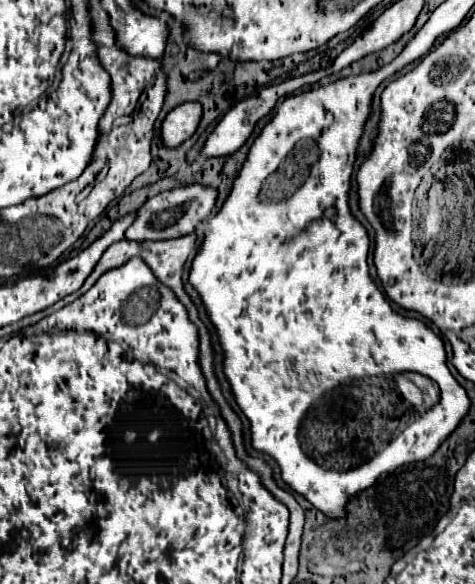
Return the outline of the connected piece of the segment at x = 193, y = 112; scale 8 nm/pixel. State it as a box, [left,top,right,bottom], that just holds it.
[161,103,201,147]

